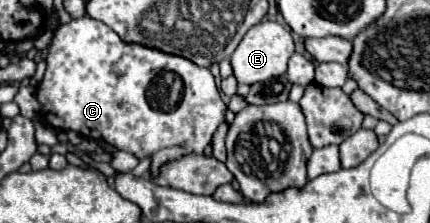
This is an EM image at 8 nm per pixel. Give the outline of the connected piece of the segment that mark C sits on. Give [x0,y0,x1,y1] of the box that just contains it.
[35,16,227,178]

